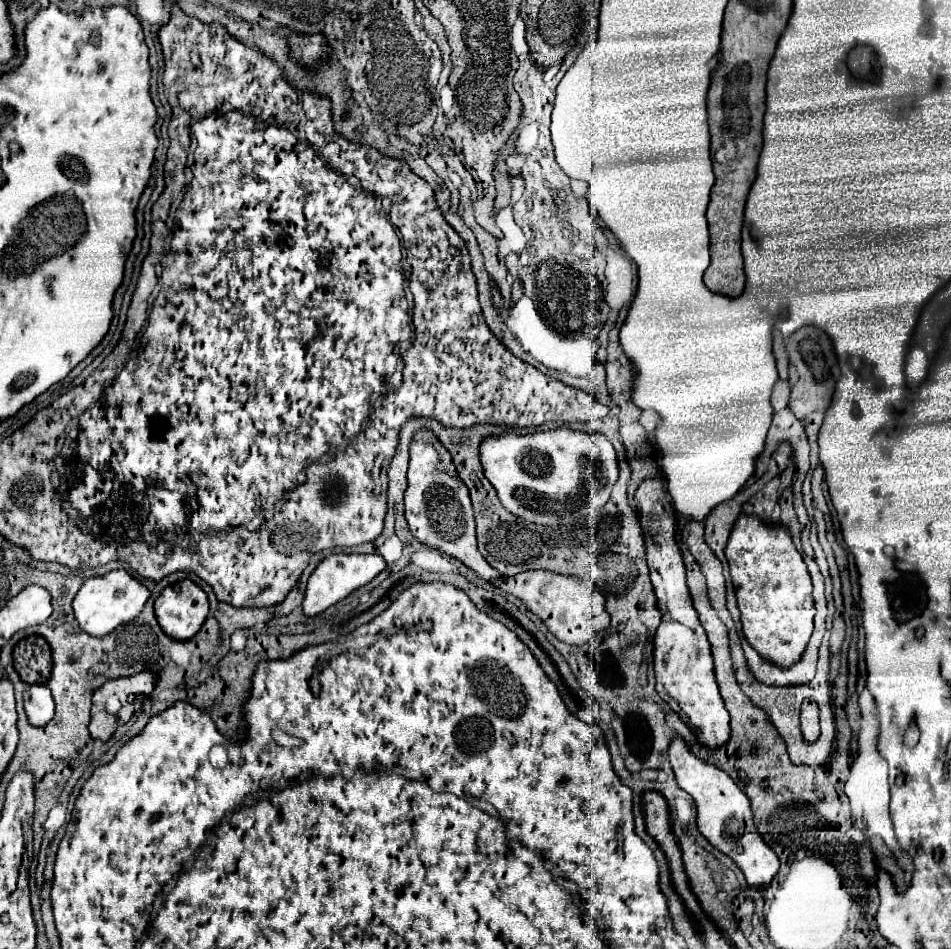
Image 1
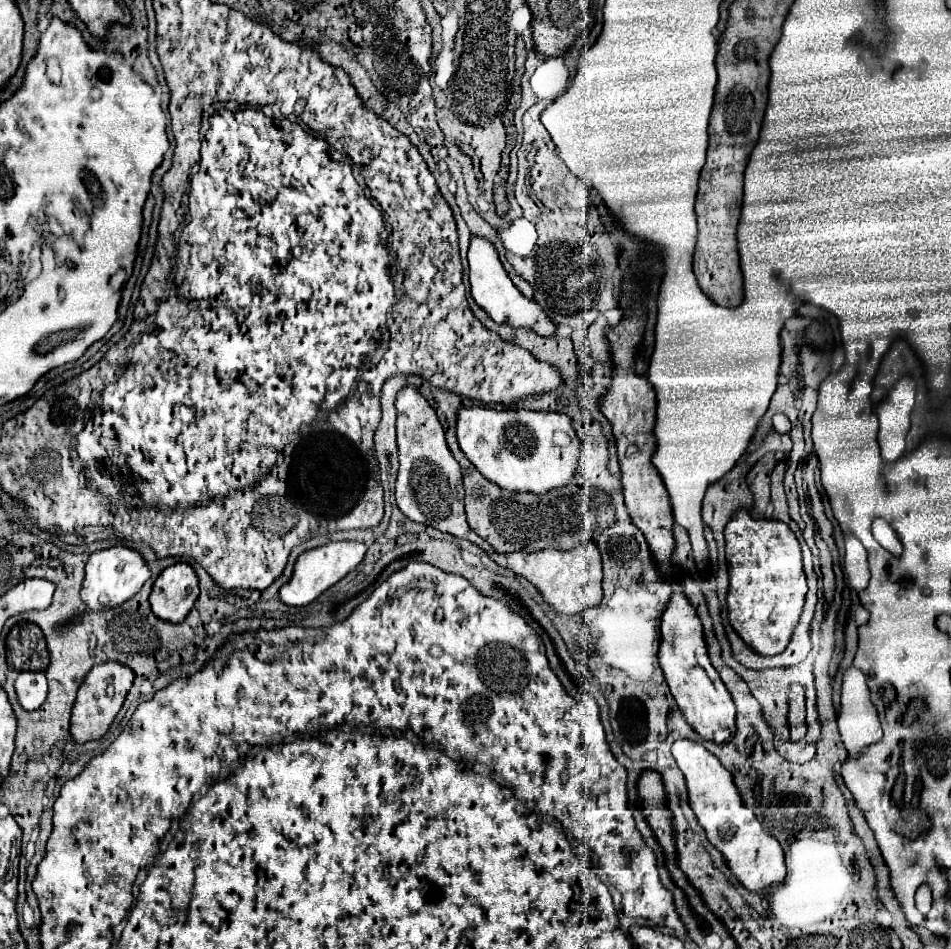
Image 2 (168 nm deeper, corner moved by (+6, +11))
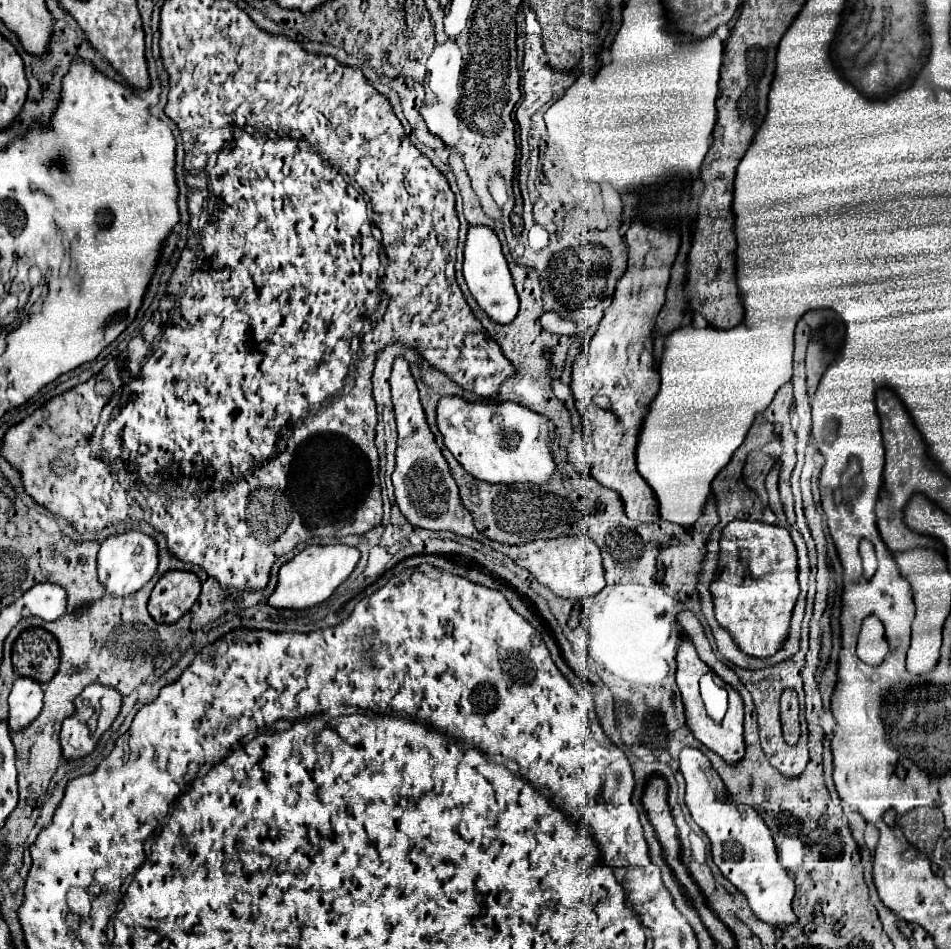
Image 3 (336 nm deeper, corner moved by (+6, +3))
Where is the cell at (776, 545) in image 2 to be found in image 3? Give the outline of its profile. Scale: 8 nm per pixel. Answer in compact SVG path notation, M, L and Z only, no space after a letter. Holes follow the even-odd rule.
M732 521L720 541L720 571L710 585L714 595L716 619L732 635L738 649L750 657L766 659L774 655L788 637L792 611L800 593L798 587L798 565L796 547L790 533L778 525L756 523L756 521Z

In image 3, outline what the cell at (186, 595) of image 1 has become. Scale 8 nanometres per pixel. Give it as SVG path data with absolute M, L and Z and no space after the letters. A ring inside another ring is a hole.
M168 571L156 583L148 611L156 619L156 623L176 623L190 607L196 603L200 595L200 579L190 571Z

